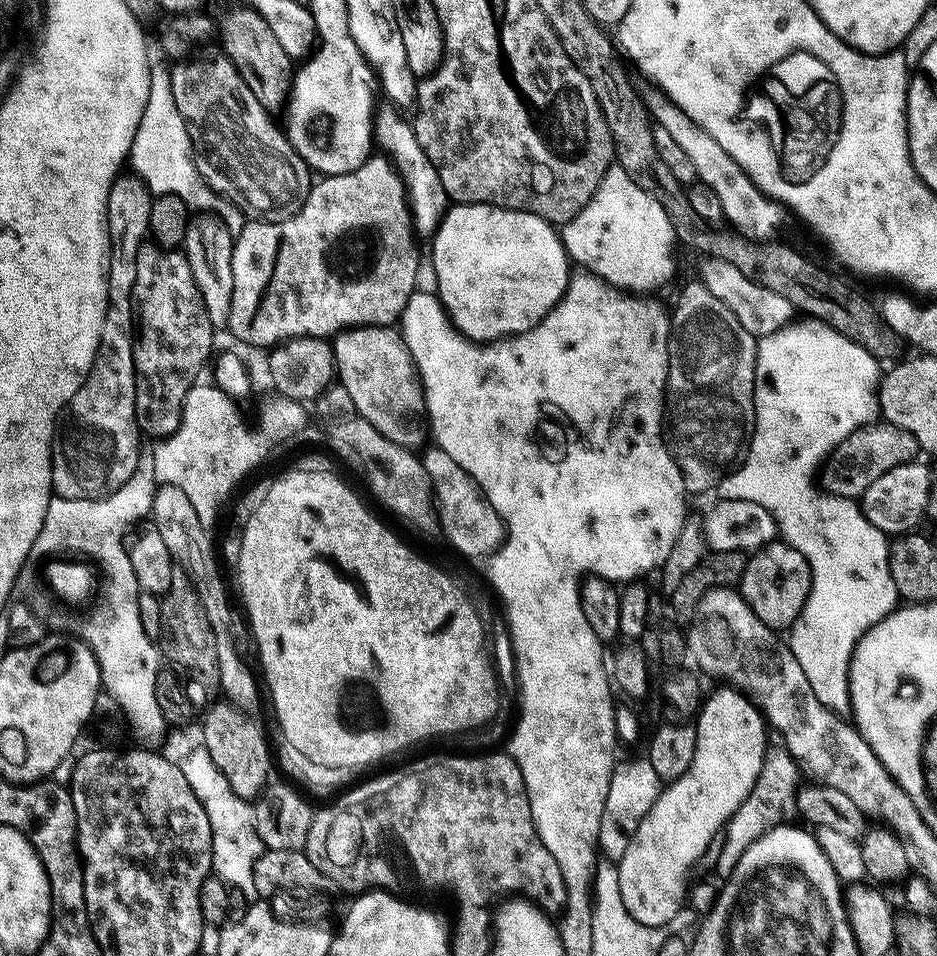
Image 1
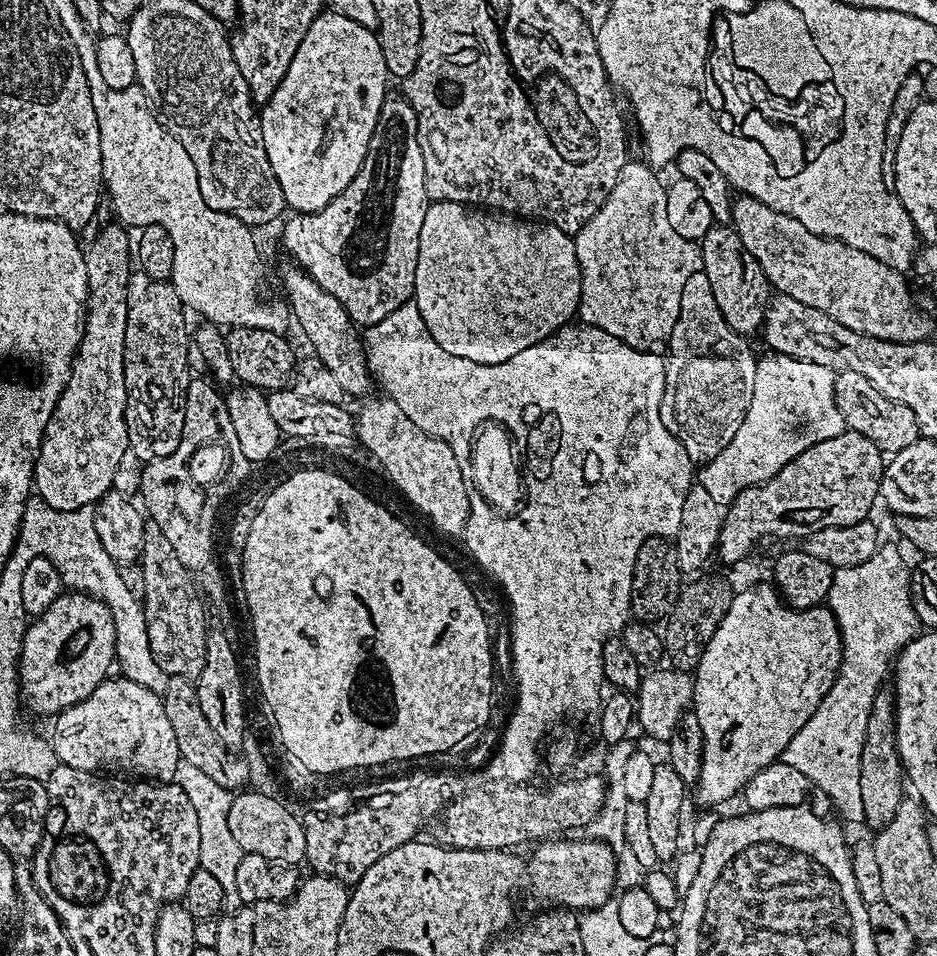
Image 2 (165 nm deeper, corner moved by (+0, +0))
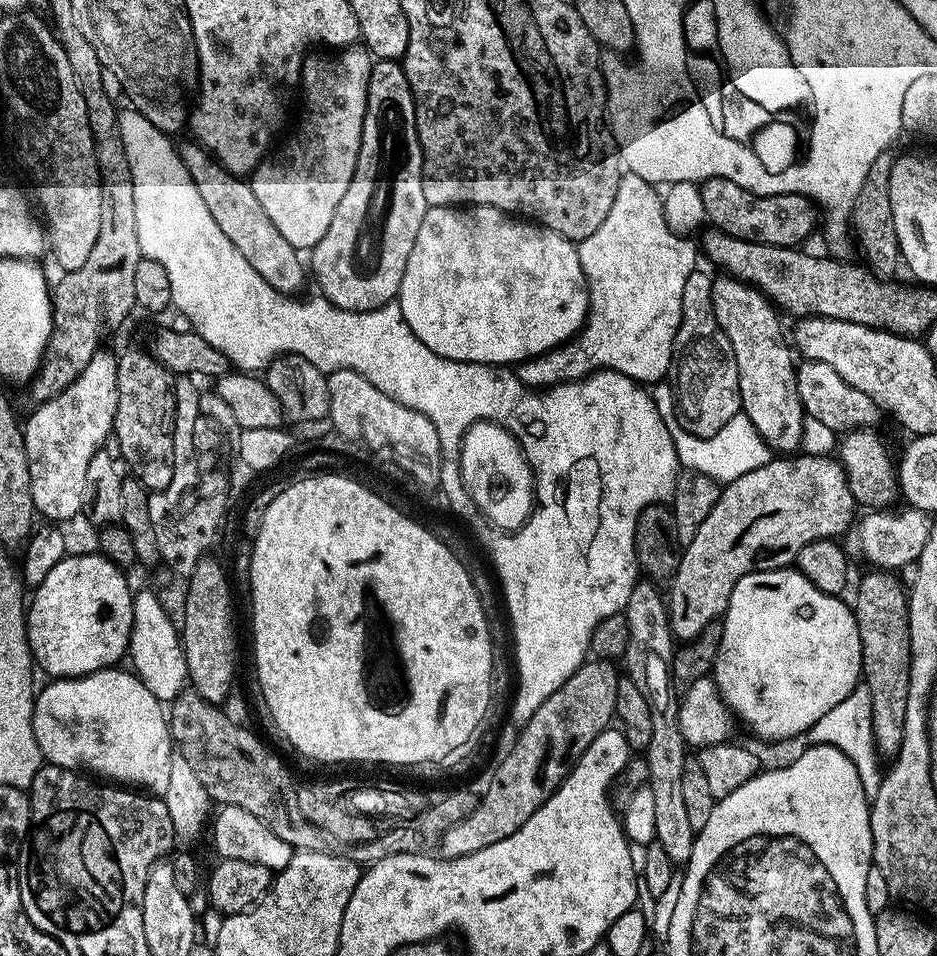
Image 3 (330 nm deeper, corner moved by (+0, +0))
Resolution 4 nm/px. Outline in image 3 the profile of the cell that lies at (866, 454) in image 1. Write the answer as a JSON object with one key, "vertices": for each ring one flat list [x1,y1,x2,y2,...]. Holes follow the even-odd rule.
{"vertices":[[796,454,791,458,773,458,758,466,758,470,750,470,750,474,742,474,742,478,723,485,718,502,714,502,714,510,706,514,706,522,698,526,698,534,694,534,692,541,683,545,680,565,670,581,672,593,667,593,666,603,673,637,680,642,696,640,706,626,723,617,738,578,751,572,787,568,795,561,798,550,809,542,843,537,854,524,852,515,855,512,858,512,858,505,850,494,844,467,831,455]]}

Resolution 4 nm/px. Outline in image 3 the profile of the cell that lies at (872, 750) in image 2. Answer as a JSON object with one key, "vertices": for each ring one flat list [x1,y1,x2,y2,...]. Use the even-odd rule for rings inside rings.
{"vertices":[[868,570,856,588,854,611,858,622,858,634,862,638,863,687,870,694,872,729,876,751,881,757,894,758,902,750,902,729,906,723,906,698,910,695,910,622,908,621,908,594,900,585,899,575,891,571]]}

